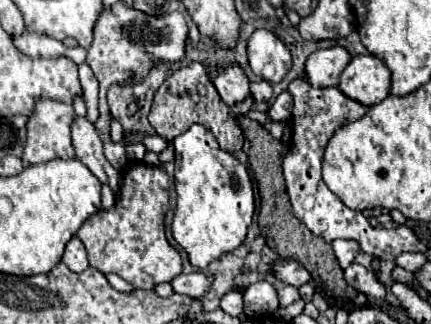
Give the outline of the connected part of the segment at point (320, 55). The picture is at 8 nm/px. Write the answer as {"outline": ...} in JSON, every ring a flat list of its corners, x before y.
{"outline":[[342,46,316,50,306,60,306,78,314,88,338,86,338,78,348,62,350,54]]}

